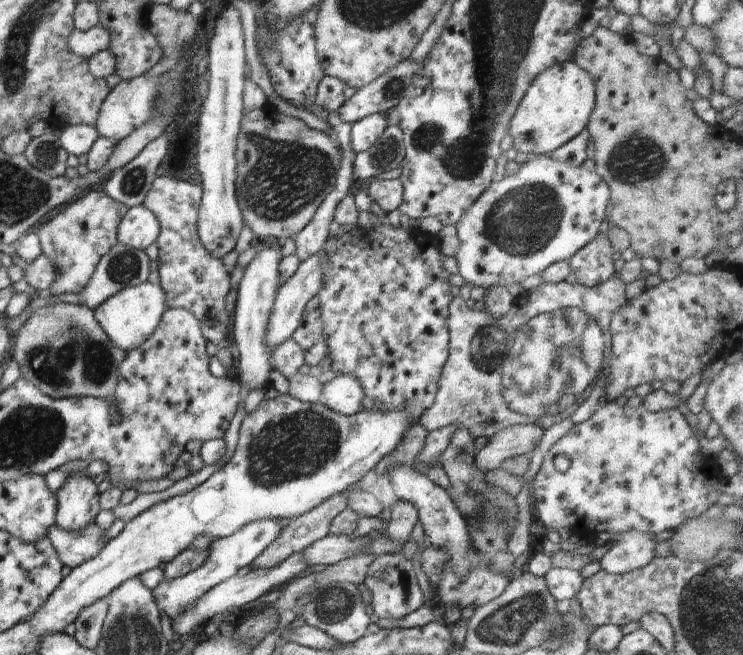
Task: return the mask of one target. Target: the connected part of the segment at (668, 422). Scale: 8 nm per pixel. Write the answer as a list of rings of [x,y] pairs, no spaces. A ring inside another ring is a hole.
[[[609,402],[600,405],[600,408],[594,411],[594,414],[589,416],[588,420],[582,421],[581,423],[576,422],[566,435],[552,444],[544,456],[540,470],[530,483],[530,487],[532,487],[532,495],[536,499],[536,512],[538,512],[536,520],[539,520],[544,526],[552,530],[557,531],[558,528],[569,528],[572,530],[576,524],[582,524],[582,526],[586,526],[586,528],[599,532],[603,530],[604,532],[614,532],[614,534],[616,534],[616,532],[637,530],[638,532],[656,534],[664,532],[664,530],[674,530],[674,528],[680,527],[687,520],[704,515],[708,508],[710,508],[722,494],[719,491],[719,486],[722,484],[723,479],[716,459],[708,458],[700,453],[698,439],[694,436],[692,428],[688,425],[680,409],[673,408],[666,409],[660,413],[651,413],[648,409],[645,409],[643,405],[637,408],[631,408],[627,404],[619,406],[614,402]],[[558,454],[564,454],[564,456],[570,459],[571,466],[566,472],[559,472],[554,467],[554,457],[558,456]]]

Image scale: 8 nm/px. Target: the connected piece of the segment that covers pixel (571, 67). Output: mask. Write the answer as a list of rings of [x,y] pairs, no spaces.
[[[573,60],[554,63],[541,72],[524,93],[511,120],[513,148],[530,156],[546,155],[580,134],[595,107],[592,77]]]

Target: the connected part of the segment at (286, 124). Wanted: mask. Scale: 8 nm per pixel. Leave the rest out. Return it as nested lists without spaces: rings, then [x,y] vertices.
[[[270,105],[249,110],[241,120],[241,129],[237,136],[235,157],[237,177],[235,193],[243,221],[252,230],[256,241],[292,239],[312,220],[317,206],[323,198],[332,192],[341,163],[341,150],[333,133],[310,129],[297,118],[277,120],[278,112]]]

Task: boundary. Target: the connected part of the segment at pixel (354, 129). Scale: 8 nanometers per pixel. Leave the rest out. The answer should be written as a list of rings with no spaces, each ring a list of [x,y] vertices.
[[[374,113],[351,124],[349,143],[356,153],[367,151],[383,134],[387,116]]]

